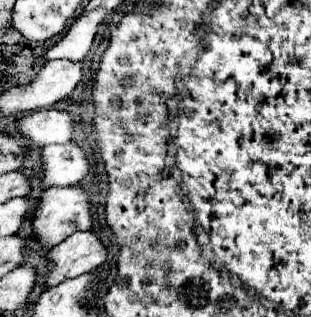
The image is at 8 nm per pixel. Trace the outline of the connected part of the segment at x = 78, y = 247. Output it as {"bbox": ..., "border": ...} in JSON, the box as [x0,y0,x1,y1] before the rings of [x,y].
{"bbox":[46,230,106,286],"border":[[[94,230],[74,232],[48,254],[52,264],[46,284],[56,286],[64,280],[92,272],[106,262],[106,256],[106,246],[100,242]]]}

